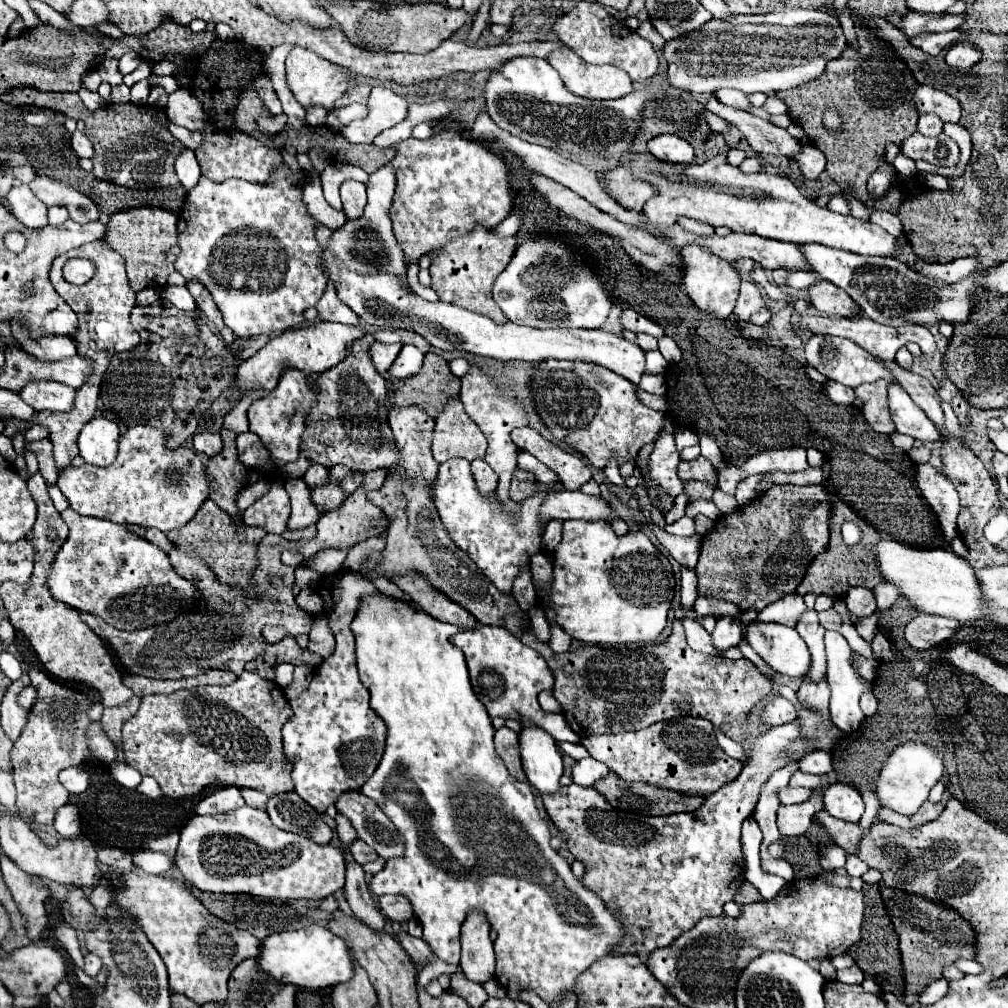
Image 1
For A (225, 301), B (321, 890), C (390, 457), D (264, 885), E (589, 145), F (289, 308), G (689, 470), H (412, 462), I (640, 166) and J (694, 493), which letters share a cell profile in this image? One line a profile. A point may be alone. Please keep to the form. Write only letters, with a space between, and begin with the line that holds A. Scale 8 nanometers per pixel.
A F
B D
C
E
G
H
I
J

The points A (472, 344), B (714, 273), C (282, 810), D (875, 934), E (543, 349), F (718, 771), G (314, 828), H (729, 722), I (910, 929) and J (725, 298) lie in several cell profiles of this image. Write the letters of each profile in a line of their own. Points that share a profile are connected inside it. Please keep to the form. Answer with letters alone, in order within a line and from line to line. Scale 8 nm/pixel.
A E
B J
C G
D
F
H
I

